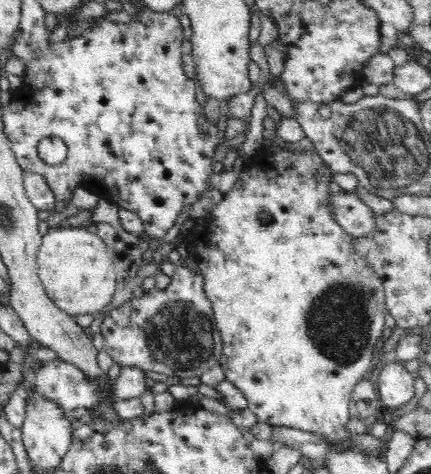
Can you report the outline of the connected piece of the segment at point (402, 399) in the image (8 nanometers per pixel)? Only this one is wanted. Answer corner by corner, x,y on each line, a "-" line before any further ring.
396,357
382,368
377,380
377,393
381,406
396,409
414,396
414,380

